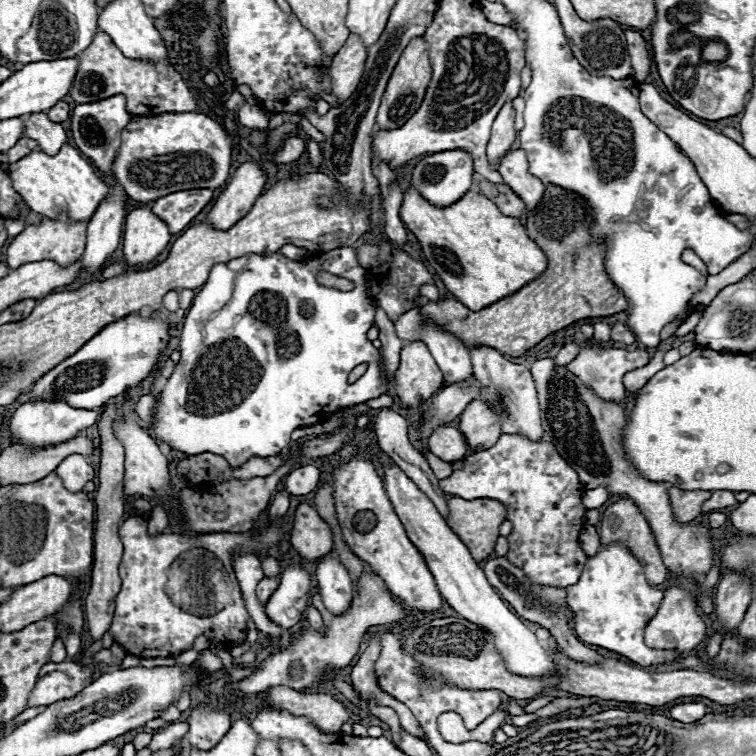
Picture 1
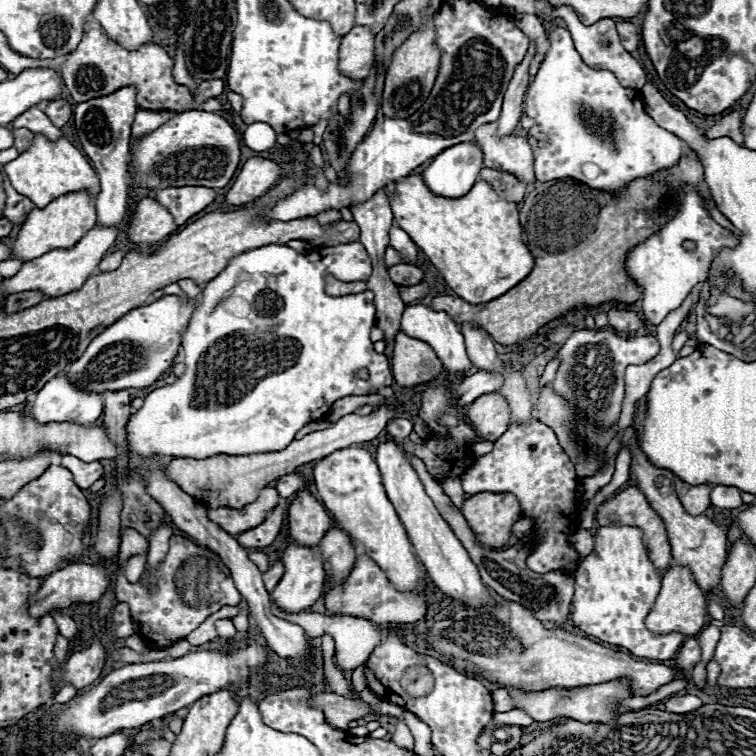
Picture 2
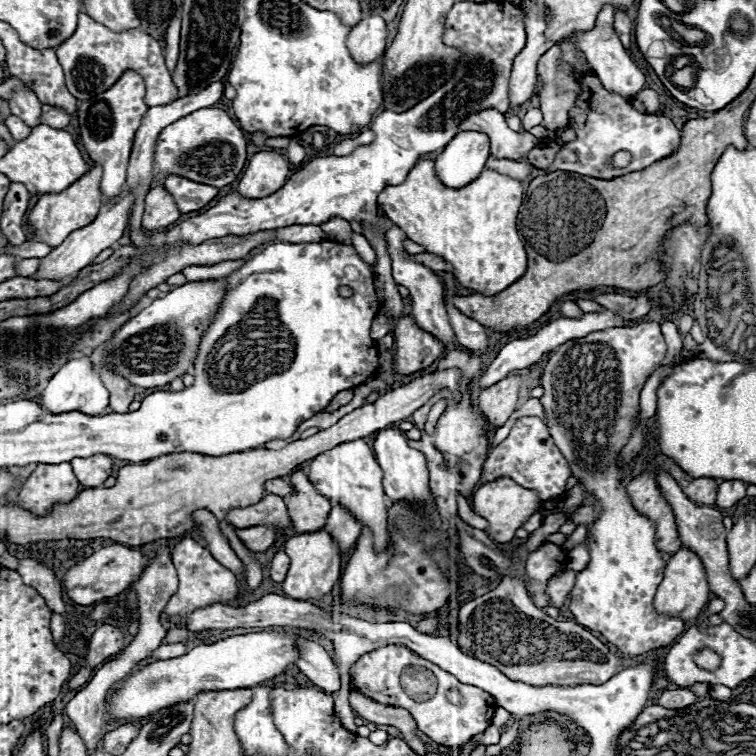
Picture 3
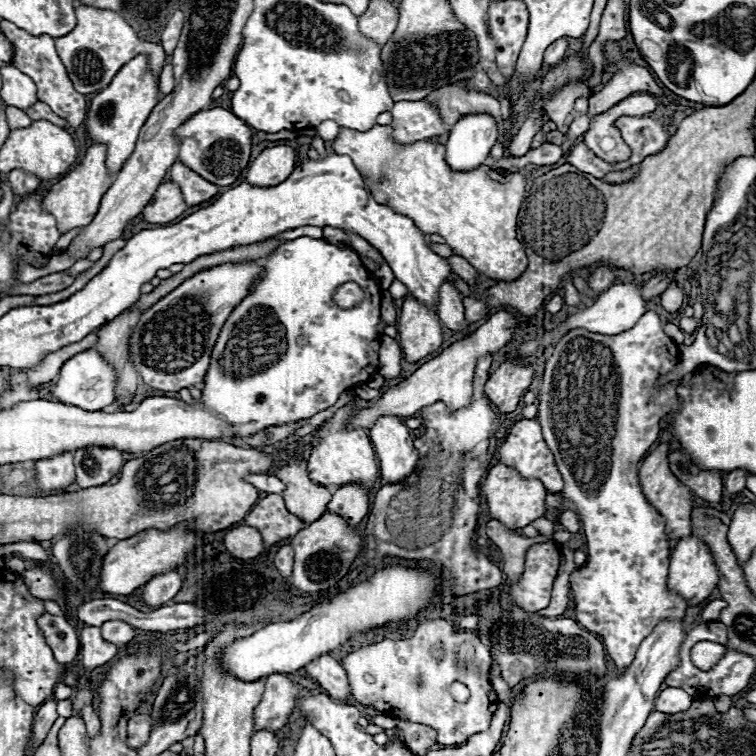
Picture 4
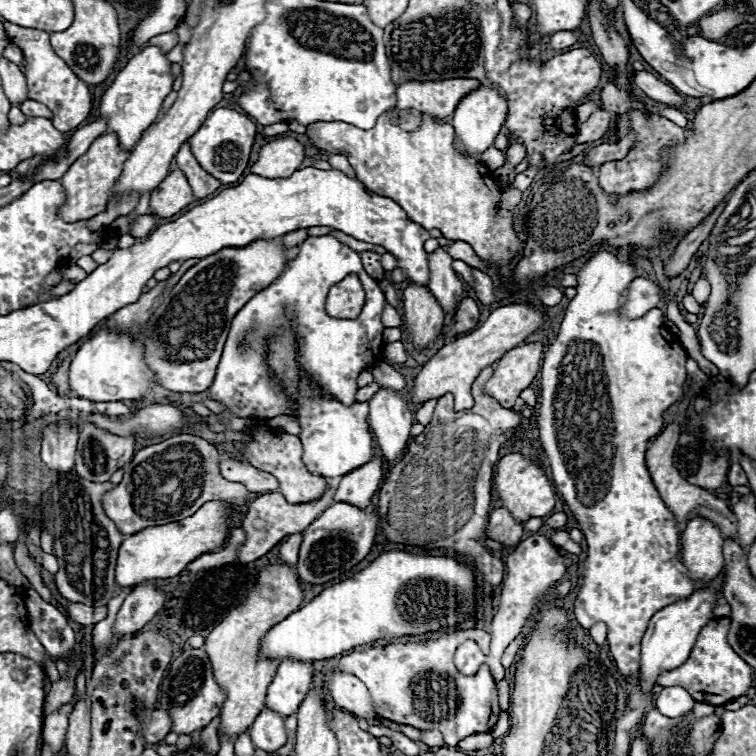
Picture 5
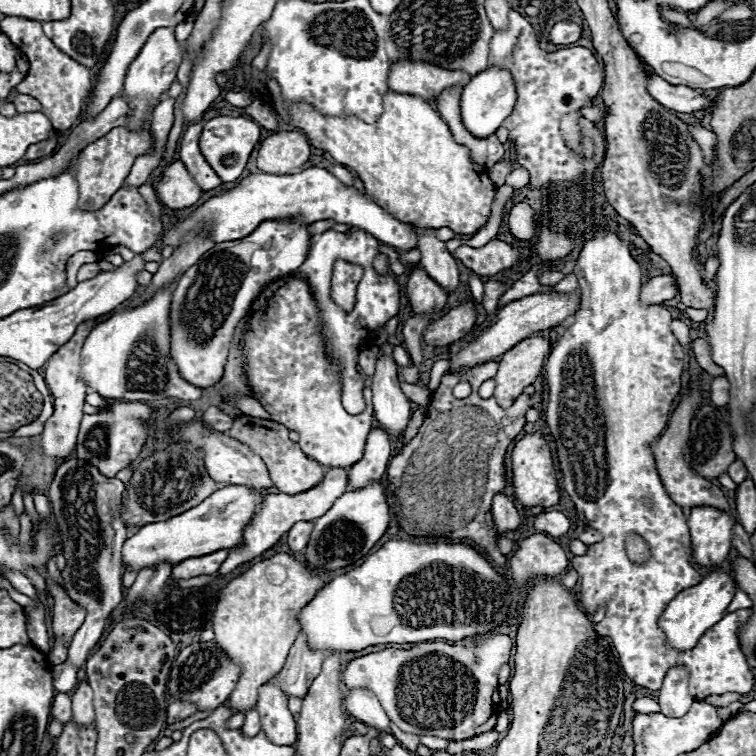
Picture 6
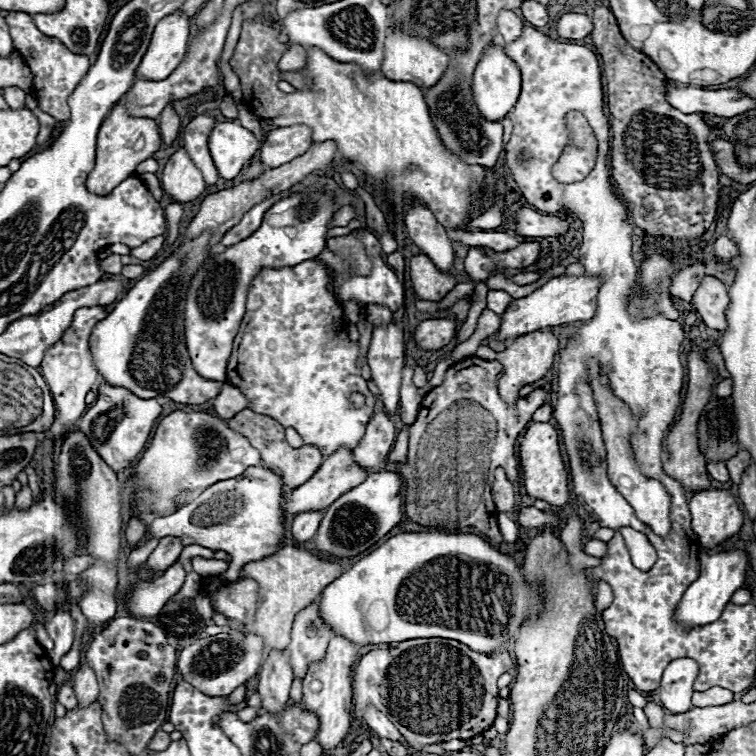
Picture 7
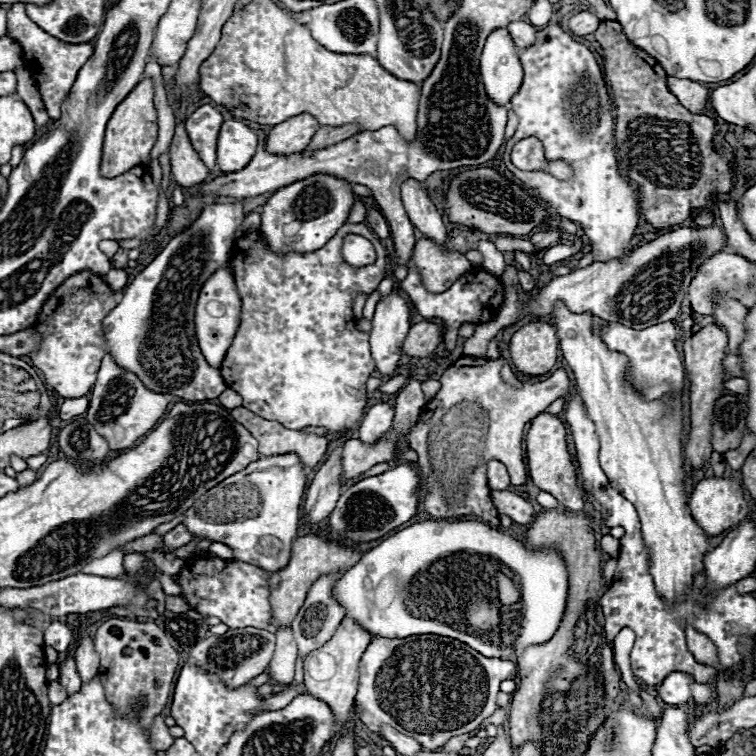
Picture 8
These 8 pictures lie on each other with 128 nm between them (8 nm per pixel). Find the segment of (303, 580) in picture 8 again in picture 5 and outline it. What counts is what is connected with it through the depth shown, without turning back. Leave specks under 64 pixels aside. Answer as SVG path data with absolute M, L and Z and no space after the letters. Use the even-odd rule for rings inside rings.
M284 564L266 566L260 572L254 588L250 588L248 596L242 600L242 604L232 608L222 618L222 622L214 626L214 630L206 636L204 650L210 658L212 672L218 686L226 692L226 700L220 708L218 734L226 734L232 742L240 734L244 734L252 726L256 716L264 710L266 688L276 674L278 662L258 658L260 640L276 622L282 622L292 612L296 612L300 608L302 598L304 594L300 582L290 566Z

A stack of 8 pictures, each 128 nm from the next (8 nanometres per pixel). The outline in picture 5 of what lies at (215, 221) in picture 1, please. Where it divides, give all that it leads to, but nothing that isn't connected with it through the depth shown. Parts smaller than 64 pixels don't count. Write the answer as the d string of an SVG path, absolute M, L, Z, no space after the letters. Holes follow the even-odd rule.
M294 138L268 142L260 150L260 158L252 166L252 174L262 178L288 178L298 170L304 158L304 146Z

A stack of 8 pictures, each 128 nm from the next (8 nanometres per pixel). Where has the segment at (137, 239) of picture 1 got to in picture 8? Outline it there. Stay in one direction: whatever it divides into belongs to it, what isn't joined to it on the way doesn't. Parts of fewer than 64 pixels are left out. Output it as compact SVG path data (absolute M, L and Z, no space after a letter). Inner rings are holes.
M184 124L176 126L174 140L170 144L170 164L172 164L172 180L180 188L194 188L202 184L208 176L208 168L200 162L196 150L192 148Z

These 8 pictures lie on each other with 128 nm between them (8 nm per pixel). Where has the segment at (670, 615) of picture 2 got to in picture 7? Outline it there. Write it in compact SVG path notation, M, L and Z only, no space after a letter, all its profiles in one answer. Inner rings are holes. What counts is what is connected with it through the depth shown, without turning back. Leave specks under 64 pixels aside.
M704 490L690 498L692 530L702 548L710 550L734 536L744 520L736 498L728 490Z

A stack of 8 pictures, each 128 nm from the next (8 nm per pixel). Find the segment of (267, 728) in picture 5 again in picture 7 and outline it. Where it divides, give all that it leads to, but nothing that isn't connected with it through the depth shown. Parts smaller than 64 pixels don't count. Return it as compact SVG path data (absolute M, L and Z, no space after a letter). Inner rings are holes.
M270 652L260 670L256 692L262 698L262 710L280 716L288 708L288 690L292 686L292 668L288 652Z

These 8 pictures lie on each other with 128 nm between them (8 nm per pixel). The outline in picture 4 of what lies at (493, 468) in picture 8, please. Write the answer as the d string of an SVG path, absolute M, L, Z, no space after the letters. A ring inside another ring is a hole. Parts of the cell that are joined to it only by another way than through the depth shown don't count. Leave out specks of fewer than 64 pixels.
M490 520L486 524L486 534L488 538L500 548L502 552L502 558L504 558L504 566L502 566L502 572L504 572L504 588L518 582L520 574L524 572L524 556L526 556L526 550L528 546L532 544L538 544L542 540L548 540L548 536L542 536L538 534L536 538L528 538L528 536L520 536L512 530L508 530L504 524L496 522L496 520Z

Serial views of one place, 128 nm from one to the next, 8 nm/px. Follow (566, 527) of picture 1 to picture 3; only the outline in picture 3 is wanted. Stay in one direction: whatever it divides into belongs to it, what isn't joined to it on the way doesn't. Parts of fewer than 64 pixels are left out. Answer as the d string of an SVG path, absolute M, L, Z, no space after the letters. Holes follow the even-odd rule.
M524 416L514 422L508 438L504 442L500 442L488 454L478 486L494 482L498 478L510 478L518 486L534 490L542 502L548 502L548 500L556 500L564 494L566 482L570 476L572 476L570 466L568 466L566 458L562 456L562 452L558 450L558 446L554 444L554 440L548 432L548 426L536 416ZM544 542L538 550L534 550L528 556L528 560L526 560L526 574L536 582L534 590L538 590L538 592L532 592L534 594L532 598L534 598L536 606L546 606L548 604L548 598L544 594L544 582L552 574L562 570L566 560L568 560L568 554L564 552L564 548L556 546L552 542Z

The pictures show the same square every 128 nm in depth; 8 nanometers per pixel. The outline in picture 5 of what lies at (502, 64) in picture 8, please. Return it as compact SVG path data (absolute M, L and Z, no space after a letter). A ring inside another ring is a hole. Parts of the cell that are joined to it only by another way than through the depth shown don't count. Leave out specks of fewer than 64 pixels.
M480 86L478 90L474 90L472 94L468 94L456 108L454 112L454 136L456 136L456 150L468 156L476 156L482 154L484 150L488 150L494 144L494 138L498 136L502 124L506 122L506 114L508 114L508 106L506 106L506 98L500 96L494 88L488 86Z

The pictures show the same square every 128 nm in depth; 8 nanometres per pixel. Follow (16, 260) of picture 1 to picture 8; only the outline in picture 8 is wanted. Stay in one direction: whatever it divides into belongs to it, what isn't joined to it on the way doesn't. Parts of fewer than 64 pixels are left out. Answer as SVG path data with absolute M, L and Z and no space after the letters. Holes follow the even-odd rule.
M142 80L114 110L112 118L106 126L104 136L104 148L102 148L102 164L100 174L104 178L116 178L132 170L134 166L140 166L148 160L152 146L158 138L158 126L156 126L156 110L152 104L154 88L150 80Z

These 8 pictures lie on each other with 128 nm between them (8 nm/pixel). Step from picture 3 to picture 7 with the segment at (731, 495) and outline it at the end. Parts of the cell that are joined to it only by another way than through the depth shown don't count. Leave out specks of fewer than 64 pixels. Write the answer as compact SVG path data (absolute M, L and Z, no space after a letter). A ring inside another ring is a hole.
M740 450L734 458L730 458L726 462L726 468L730 472L730 478L734 484L740 484L740 478L744 474L744 470L750 466L750 454L746 450Z

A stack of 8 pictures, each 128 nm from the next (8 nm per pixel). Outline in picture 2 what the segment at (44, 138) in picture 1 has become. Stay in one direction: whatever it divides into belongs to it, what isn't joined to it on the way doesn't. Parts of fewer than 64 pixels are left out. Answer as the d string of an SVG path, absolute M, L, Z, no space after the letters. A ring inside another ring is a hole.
M30 108L30 110L26 110L24 114L20 114L14 122L12 122L12 126L14 128L28 128L30 132L34 132L34 134L42 134L42 136L46 136L48 140L58 140L58 138L62 138L62 130L60 128L56 128L52 122L50 122L50 118L42 112L42 110L38 110L38 108Z

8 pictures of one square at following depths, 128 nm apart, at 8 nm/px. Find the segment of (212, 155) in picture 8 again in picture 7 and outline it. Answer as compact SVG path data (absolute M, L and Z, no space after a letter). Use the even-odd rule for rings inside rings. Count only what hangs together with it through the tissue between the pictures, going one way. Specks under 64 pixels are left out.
M200 114L194 120L188 122L182 130L182 140L184 140L184 150L192 158L192 162L202 170L206 184L216 184L218 180L218 170L210 158L208 152L208 136L212 132L214 118L208 114Z

